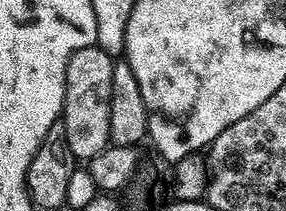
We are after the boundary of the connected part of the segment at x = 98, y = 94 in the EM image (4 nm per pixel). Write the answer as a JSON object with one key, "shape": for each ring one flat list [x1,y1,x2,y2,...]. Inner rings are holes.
{"shape":[[98,46,79,48,69,55,65,70,65,97,59,118,63,122,67,146,71,146,74,161,87,162,110,147,111,74,114,63,114,57]]}

